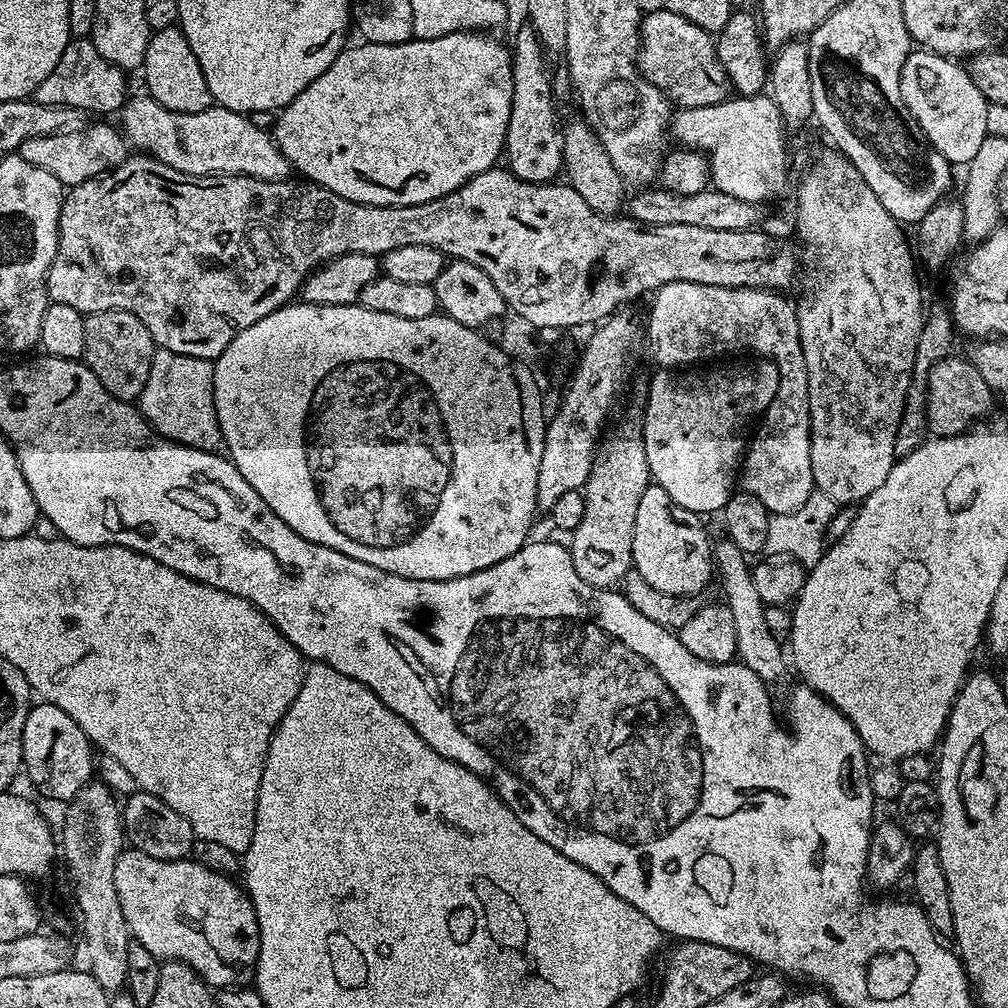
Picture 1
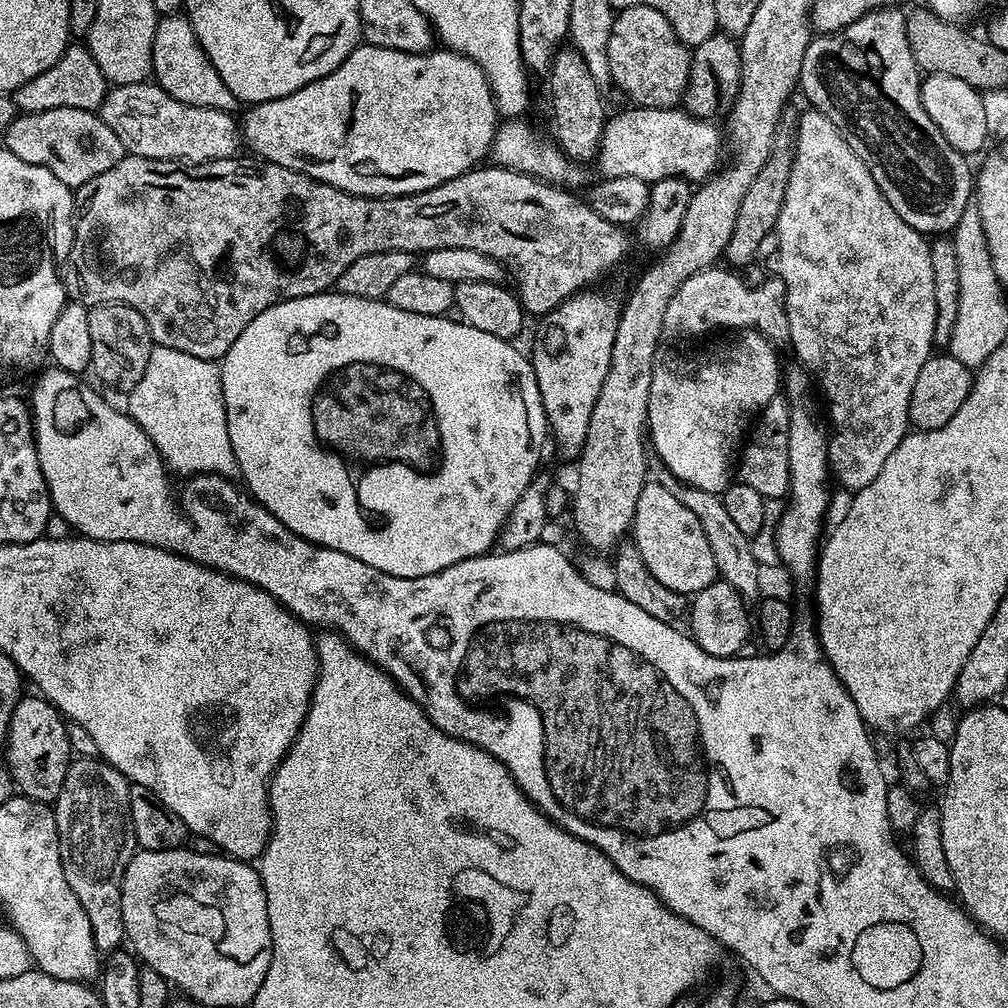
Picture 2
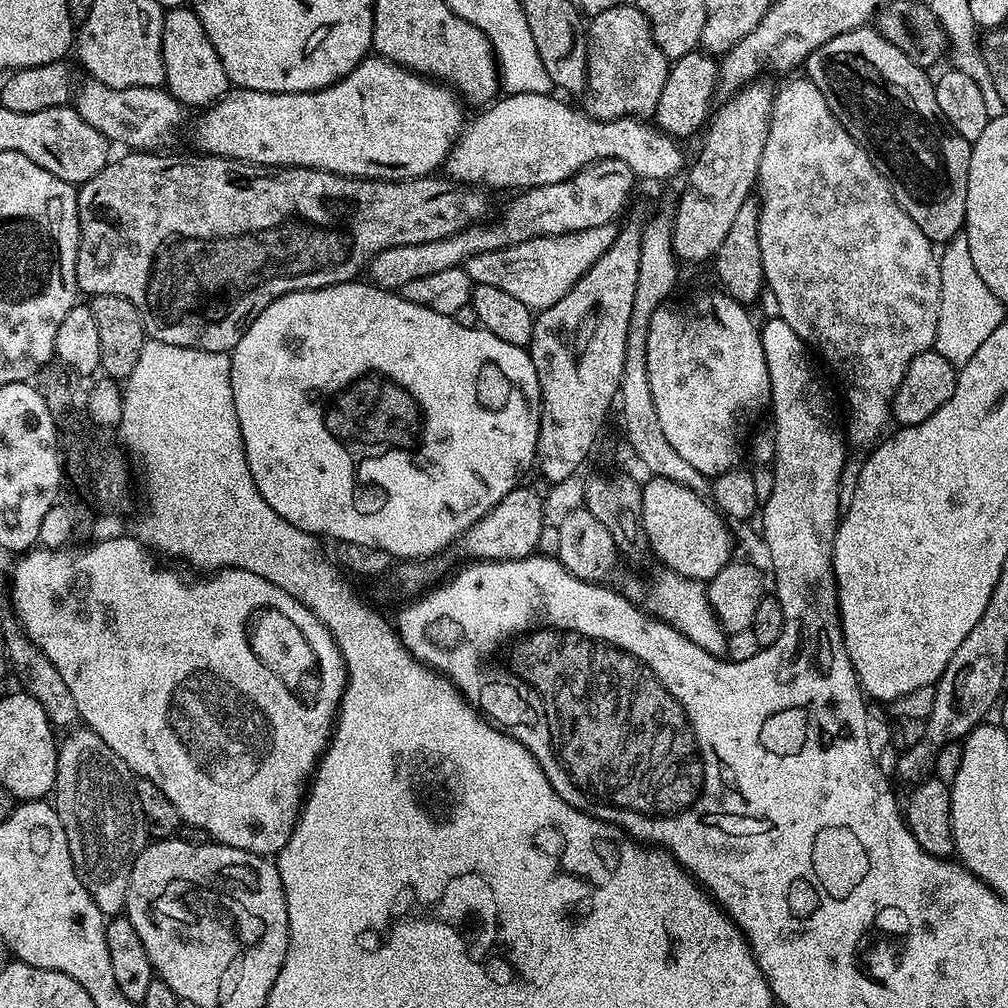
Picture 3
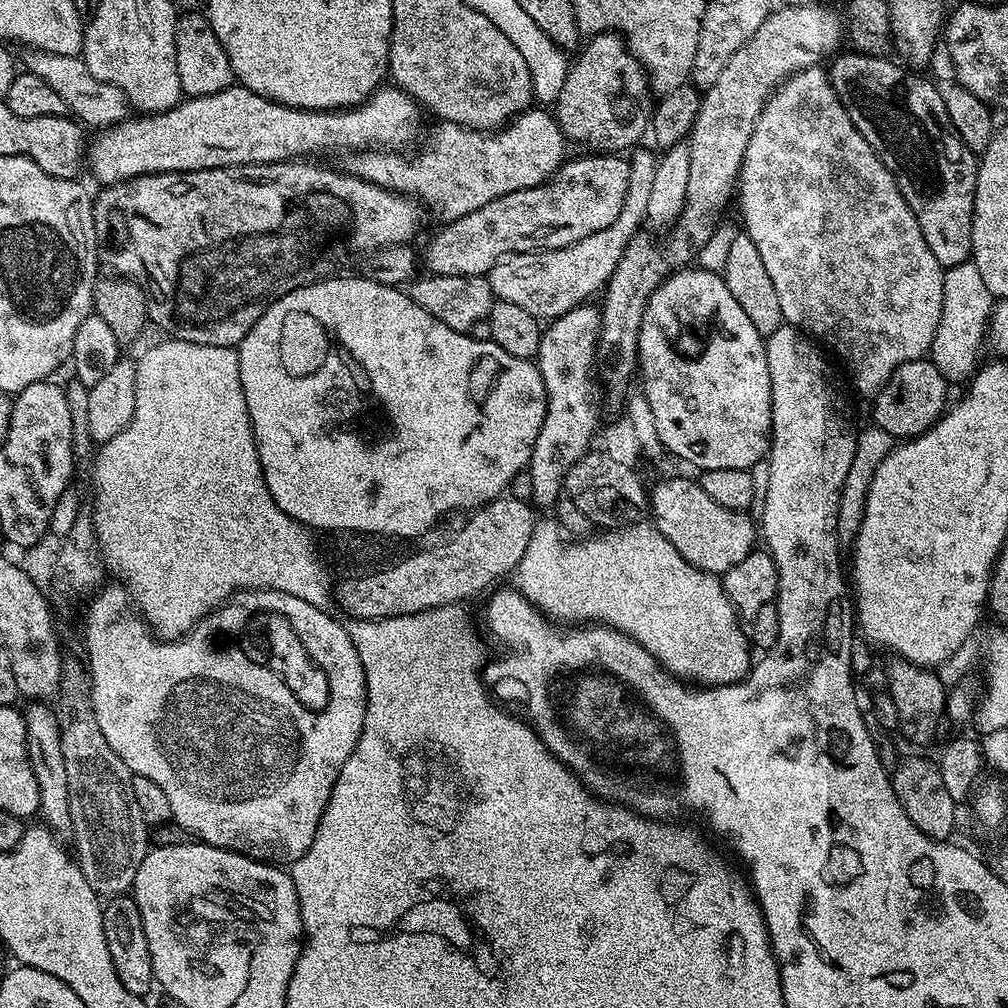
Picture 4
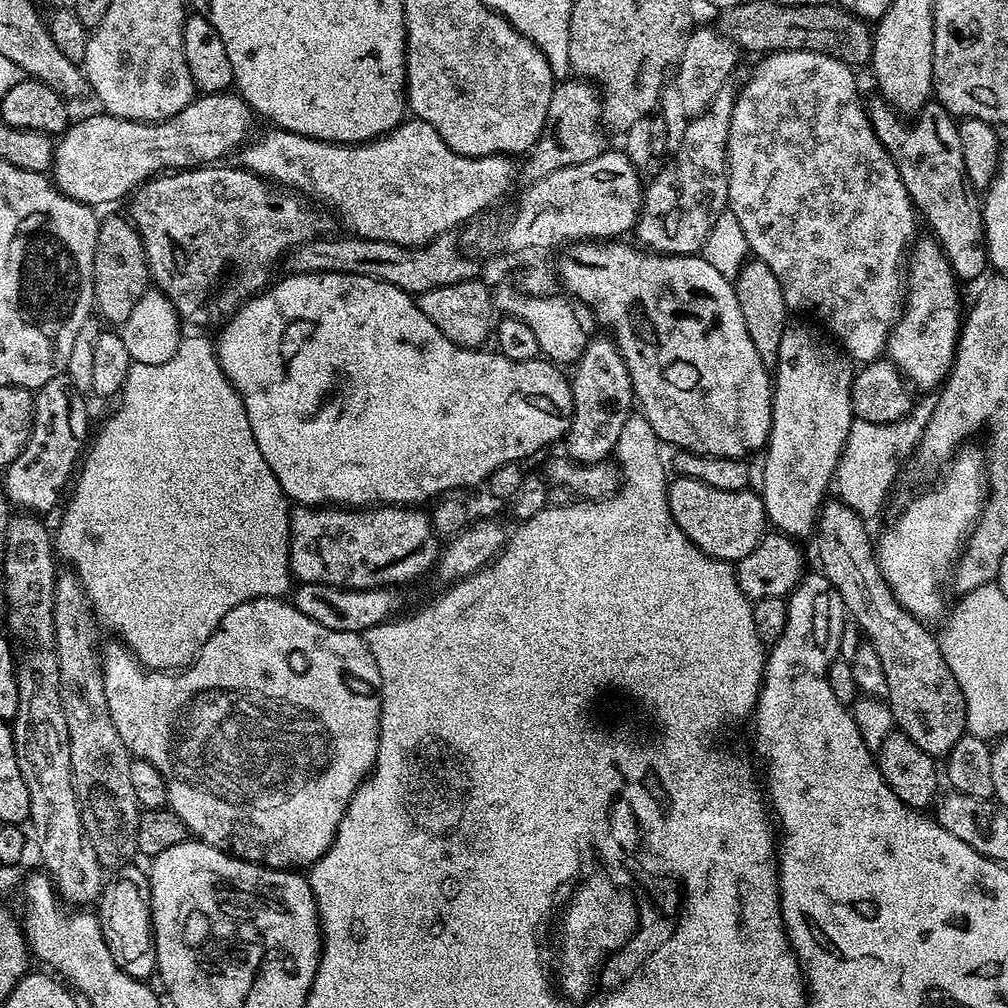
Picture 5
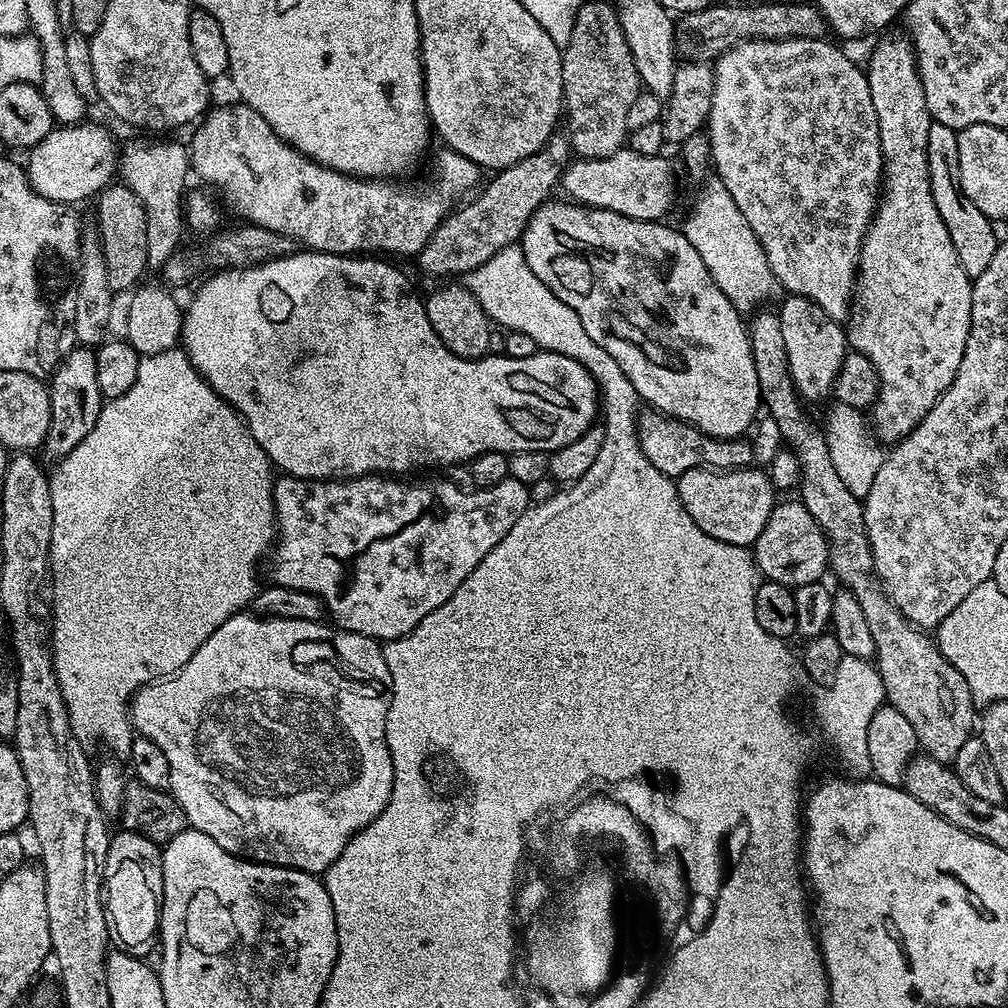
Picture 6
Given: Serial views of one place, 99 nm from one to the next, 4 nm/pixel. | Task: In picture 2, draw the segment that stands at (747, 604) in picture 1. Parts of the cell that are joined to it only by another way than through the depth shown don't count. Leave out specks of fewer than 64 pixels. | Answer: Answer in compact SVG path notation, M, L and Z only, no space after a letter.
M660 466L657 469L657 472L656 469L654 472L655 483L670 490L701 523L706 540L710 543L711 554L714 555L717 575L738 590L746 602L752 602L752 599L755 601L759 597L757 583L759 564L752 554L751 537L742 534L742 530L735 525L726 511L723 499L717 493L681 484L676 476L670 474L668 468Z

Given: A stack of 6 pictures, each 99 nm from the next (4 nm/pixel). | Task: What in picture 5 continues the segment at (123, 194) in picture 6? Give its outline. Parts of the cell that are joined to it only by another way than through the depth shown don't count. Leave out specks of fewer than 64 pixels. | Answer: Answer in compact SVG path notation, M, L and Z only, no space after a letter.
M127 215L124 216L108 216L99 221L97 230L96 230L96 249L94 250L94 270L92 271L92 299L94 301L94 308L97 313L101 312L106 319L109 320L109 325L112 326L121 326L126 322L127 318L130 317L130 312L134 309L134 306L137 305L138 300L142 298L145 291L150 288L150 273L148 270L148 259L146 258L146 250L144 249L144 243L142 238L138 234L135 224L132 223L131 219Z

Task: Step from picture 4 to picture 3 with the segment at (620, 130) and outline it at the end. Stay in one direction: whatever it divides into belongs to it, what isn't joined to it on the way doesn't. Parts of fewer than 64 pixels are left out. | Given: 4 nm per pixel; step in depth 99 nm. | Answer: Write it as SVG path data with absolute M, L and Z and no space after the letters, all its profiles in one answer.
M624 4L591 17L588 34L588 86L582 93L583 111L593 120L626 120L655 117L658 98L670 71L668 56L660 49L650 22L637 8Z

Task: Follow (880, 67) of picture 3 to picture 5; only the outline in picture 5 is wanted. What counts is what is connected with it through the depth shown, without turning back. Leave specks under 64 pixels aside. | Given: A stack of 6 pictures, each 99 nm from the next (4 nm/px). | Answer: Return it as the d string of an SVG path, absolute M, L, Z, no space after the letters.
M879 102L871 105L872 128L878 134L882 146L892 155L898 166L908 197L919 215L932 227L934 238L939 241L940 249L946 254L954 270L957 281L976 280L984 271L989 271L988 243L984 240L984 210L978 190L970 182L966 170L966 158L962 158L962 142L957 121L938 102L929 102L915 113L913 124L907 124L905 117L891 104Z

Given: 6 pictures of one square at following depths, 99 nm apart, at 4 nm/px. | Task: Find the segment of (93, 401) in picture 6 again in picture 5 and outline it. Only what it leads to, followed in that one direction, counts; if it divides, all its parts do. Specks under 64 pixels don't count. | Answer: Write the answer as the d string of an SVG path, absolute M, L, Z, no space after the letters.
M67 374L50 378L50 382L46 382L35 393L30 438L22 454L18 454L18 458L14 458L5 471L8 473L4 476L2 491L8 495L9 505L16 507L17 504L20 507L17 509L32 514L45 514L56 503L61 503L60 491L69 487L74 469L90 440L88 408L84 402L85 397L80 395Z

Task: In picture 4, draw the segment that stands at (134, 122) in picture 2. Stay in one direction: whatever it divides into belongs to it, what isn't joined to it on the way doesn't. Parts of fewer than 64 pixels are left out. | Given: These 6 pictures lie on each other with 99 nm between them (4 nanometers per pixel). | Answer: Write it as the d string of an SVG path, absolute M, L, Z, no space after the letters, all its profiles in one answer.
M39 50L31 51L25 54L24 60L22 56L23 67L38 78L42 78L46 86L51 86L62 97L62 102L66 102L69 113L81 125L89 129L96 128L92 130L103 130L129 119L130 105L122 90L118 90L118 86L110 86L110 82L102 82L94 78L94 74L90 74L83 58L66 54L50 54Z

